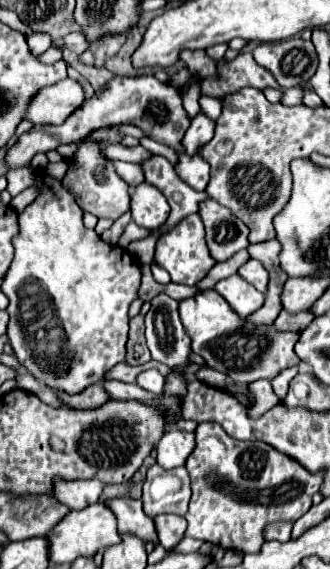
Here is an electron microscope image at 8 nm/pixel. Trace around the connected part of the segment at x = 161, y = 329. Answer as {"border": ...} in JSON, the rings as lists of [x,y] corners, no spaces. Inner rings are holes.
{"border":[[[158,294],[150,300],[150,312],[146,314],[146,344],[151,358],[169,367],[180,366],[190,354],[190,338],[178,316],[178,302],[166,294]]]}

